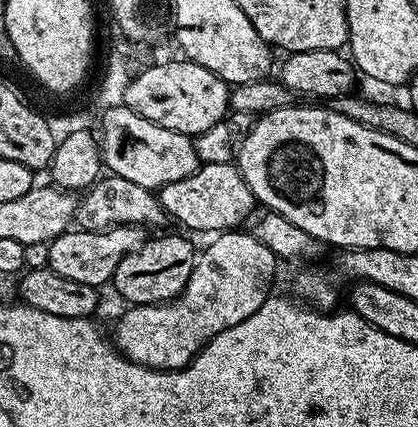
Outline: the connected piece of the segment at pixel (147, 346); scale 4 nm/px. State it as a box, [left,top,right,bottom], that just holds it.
[113,228,277,370]

